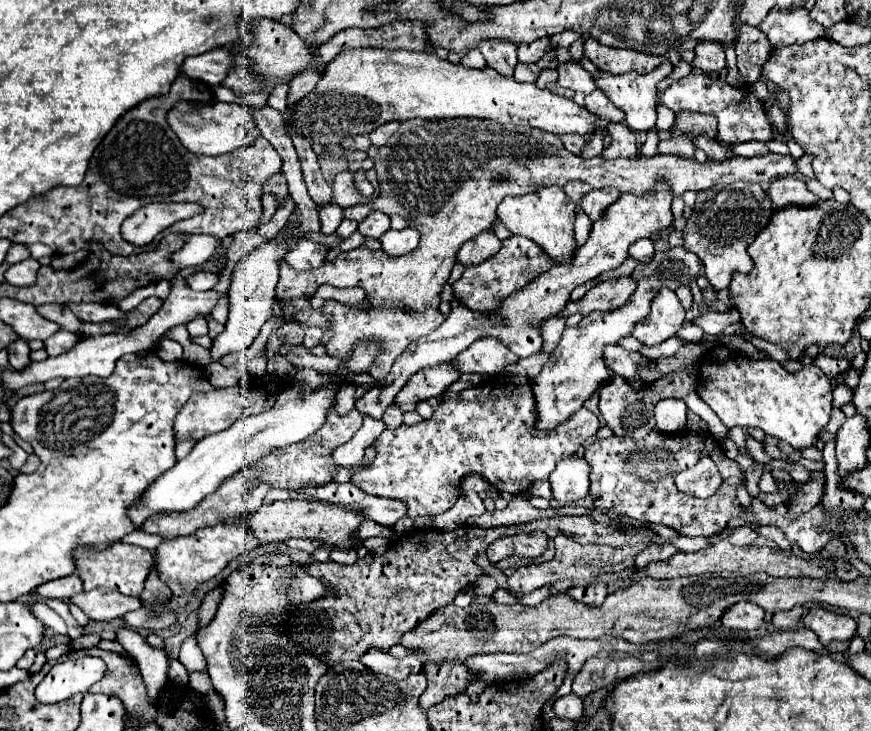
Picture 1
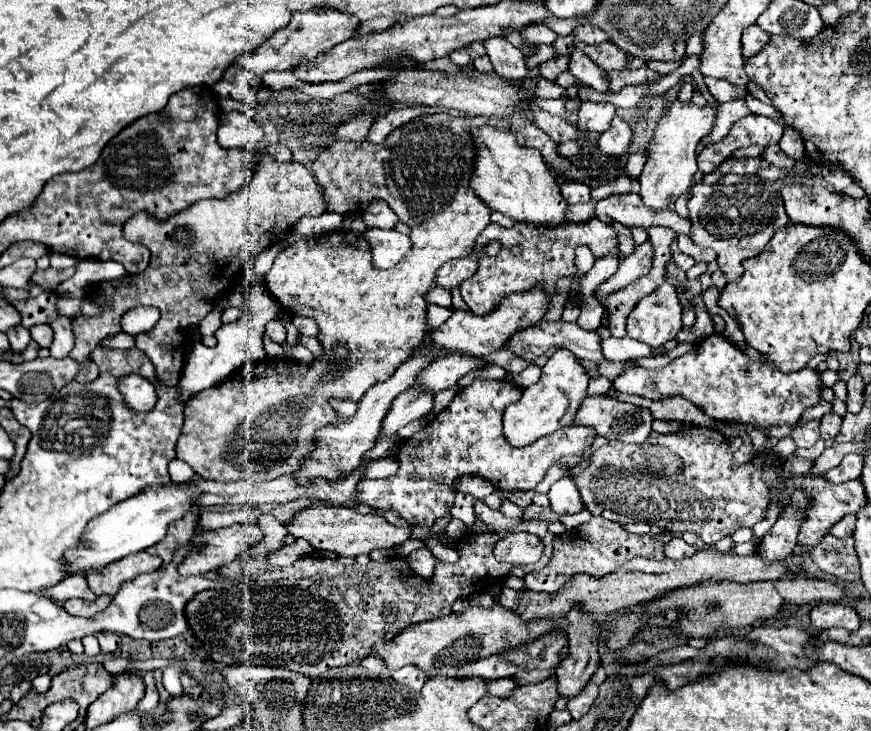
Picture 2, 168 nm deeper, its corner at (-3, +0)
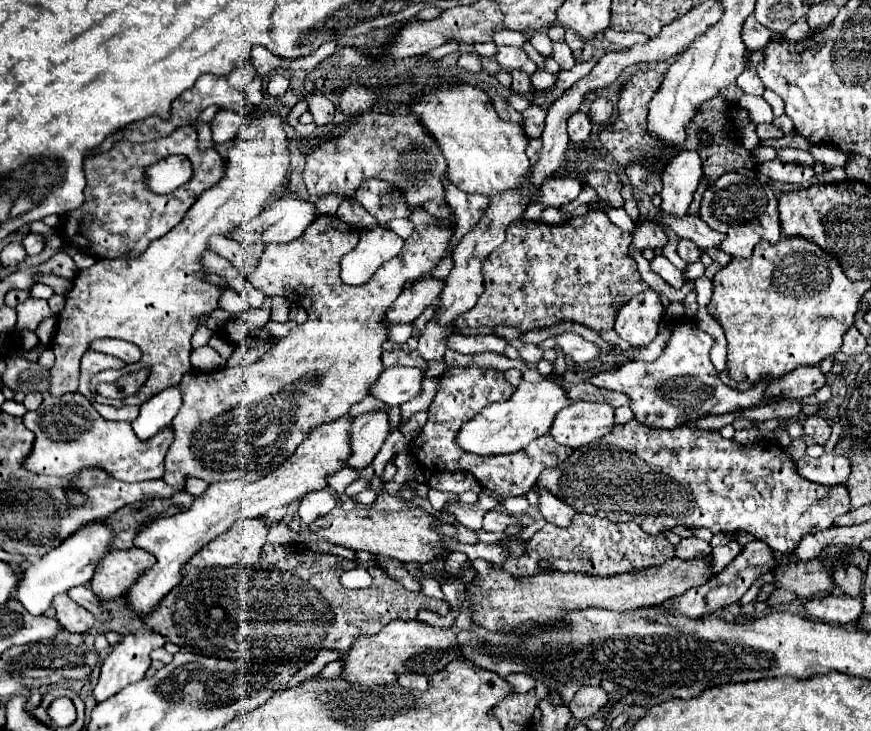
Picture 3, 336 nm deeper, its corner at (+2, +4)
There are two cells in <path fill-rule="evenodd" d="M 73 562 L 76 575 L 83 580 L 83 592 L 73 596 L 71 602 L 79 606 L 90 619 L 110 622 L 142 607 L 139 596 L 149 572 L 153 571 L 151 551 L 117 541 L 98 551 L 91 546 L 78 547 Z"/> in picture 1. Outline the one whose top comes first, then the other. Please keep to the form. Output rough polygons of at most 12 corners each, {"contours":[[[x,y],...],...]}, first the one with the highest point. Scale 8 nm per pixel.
{"contours":[[[120,541],[78,547],[83,591],[140,596],[151,551]],[[106,588],[71,598],[90,619],[123,618],[139,597]]]}

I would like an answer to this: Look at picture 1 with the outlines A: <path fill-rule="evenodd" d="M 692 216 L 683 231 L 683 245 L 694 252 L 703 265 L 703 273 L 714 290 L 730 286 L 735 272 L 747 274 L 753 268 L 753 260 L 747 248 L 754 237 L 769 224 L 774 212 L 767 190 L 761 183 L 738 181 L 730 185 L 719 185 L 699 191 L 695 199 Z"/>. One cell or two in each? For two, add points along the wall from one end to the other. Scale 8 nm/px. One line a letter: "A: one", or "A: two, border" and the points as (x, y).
A: one

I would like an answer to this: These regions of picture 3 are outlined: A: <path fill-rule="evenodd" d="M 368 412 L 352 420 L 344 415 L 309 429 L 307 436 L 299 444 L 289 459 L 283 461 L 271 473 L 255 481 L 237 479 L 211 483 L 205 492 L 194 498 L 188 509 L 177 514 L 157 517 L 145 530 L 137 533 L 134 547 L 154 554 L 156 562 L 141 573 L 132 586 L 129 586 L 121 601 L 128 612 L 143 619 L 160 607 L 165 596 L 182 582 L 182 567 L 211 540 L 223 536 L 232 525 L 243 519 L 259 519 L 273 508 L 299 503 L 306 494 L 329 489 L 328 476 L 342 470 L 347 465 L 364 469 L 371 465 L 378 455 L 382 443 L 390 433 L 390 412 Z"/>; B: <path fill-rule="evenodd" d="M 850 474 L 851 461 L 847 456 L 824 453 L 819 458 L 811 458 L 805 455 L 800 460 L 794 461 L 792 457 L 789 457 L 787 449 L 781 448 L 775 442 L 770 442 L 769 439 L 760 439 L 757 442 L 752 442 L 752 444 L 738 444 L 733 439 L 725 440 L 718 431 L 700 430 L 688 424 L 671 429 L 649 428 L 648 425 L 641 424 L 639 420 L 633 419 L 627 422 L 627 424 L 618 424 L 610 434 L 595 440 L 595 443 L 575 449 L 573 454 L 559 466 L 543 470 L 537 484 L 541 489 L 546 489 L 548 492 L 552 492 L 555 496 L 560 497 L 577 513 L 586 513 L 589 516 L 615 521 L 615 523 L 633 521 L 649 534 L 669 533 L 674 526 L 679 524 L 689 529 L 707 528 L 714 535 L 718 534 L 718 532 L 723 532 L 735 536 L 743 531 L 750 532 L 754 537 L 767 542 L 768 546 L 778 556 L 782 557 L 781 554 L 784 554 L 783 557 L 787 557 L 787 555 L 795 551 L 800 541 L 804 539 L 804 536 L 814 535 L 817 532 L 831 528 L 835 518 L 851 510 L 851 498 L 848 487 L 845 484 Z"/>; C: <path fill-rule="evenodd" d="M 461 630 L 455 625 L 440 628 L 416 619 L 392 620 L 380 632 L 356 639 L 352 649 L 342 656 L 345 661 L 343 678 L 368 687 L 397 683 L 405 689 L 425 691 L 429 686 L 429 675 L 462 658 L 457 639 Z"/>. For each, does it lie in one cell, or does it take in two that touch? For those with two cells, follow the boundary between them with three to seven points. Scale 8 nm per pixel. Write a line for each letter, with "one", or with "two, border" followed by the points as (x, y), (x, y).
A: two, border (353, 420), (350, 428), (351, 453), (347, 458), (347, 464)
B: two, border (795, 461), (796, 471), (810, 481), (826, 485), (844, 483)
C: two, border (426, 677), (419, 672), (401, 672), (397, 676), (397, 682)

